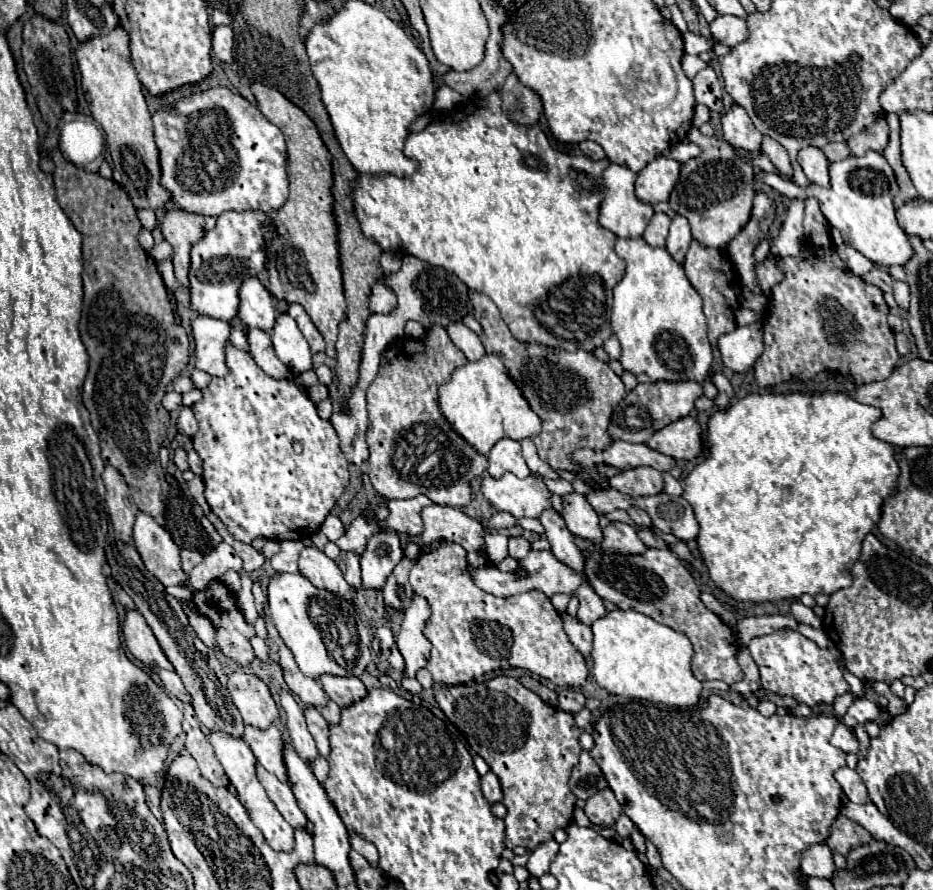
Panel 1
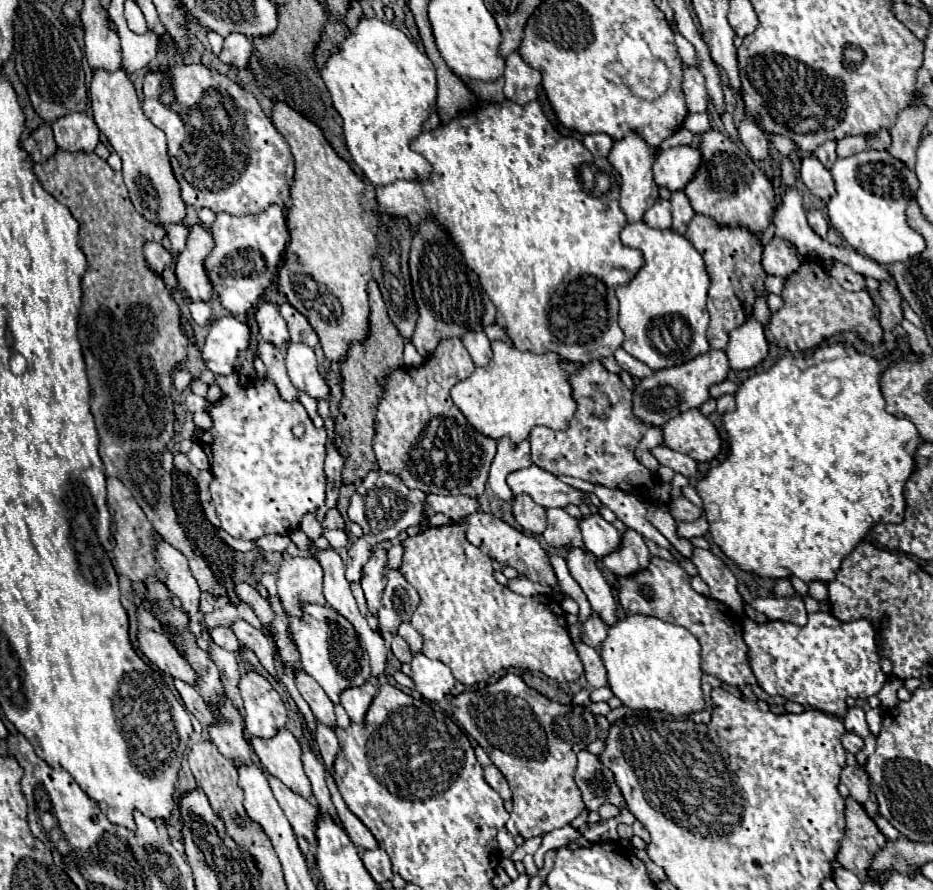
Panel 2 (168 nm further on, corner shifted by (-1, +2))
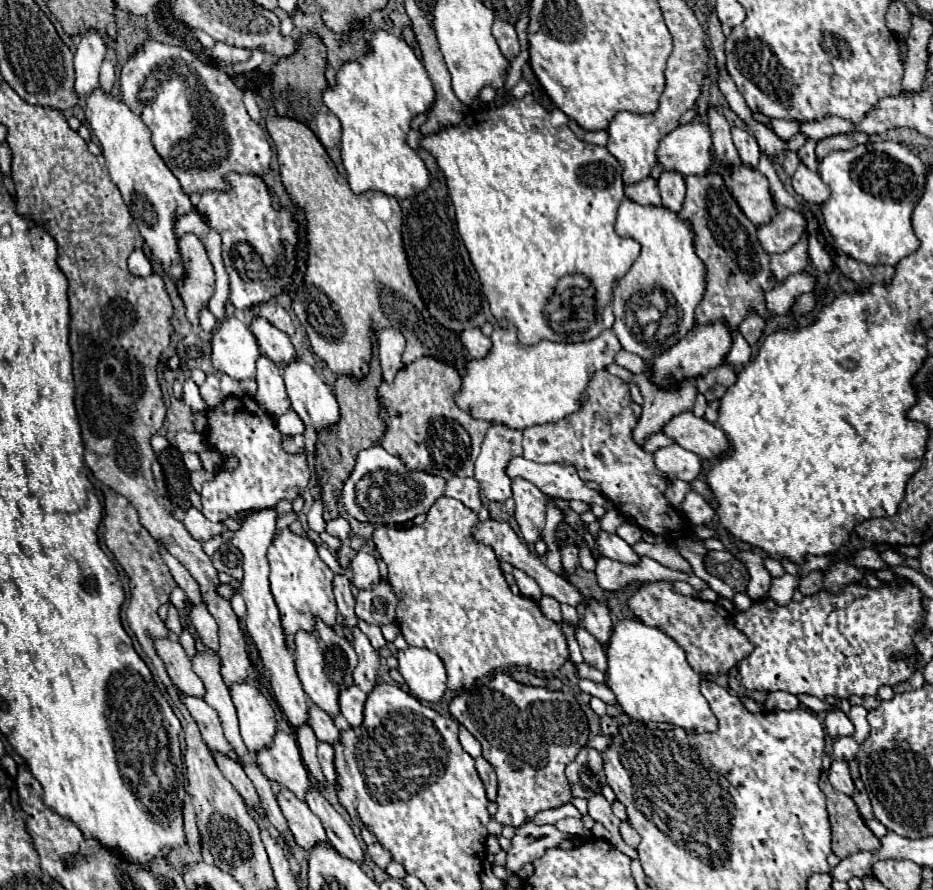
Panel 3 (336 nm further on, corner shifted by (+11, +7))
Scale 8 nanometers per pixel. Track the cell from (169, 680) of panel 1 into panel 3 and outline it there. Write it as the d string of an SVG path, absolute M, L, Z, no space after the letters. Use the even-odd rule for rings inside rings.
M180 693L180 701L186 705L190 715L198 723L198 729L200 729L206 745L212 751L220 751L220 753L226 753L232 759L236 759L230 743L224 739L224 733L222 733L222 727L220 727L220 719L218 719L216 711L202 697L192 697L192 695L186 695L186 693Z

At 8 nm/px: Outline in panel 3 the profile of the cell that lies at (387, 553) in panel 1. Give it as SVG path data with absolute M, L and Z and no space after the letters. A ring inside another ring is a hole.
M366 551L356 553L356 557L350 563L350 569L354 573L352 583L356 589L372 589L372 587L376 587L376 583L380 583L376 559Z

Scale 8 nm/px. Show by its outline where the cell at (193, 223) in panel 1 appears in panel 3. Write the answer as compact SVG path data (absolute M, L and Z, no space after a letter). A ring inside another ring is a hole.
M194 233L182 235L178 239L178 249L184 263L184 277L178 283L178 293L186 309L186 319L198 325L198 311L214 293L214 269L202 241Z

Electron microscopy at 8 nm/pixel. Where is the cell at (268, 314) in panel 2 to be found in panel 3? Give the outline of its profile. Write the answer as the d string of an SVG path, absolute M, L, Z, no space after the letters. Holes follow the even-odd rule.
M254 317L252 323L250 323L250 331L254 333L258 345L260 345L260 351L264 355L268 355L274 363L278 365L284 365L284 363L290 363L292 359L296 359L296 351L288 339L286 333L282 333L280 329L276 329L272 323L268 323L266 319L262 317Z

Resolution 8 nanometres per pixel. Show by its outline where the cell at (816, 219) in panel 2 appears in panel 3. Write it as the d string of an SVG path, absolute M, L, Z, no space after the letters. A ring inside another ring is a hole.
M780 209L770 223L758 227L758 241L768 255L786 253L794 243L798 243L804 231L806 219L800 213L792 209Z

